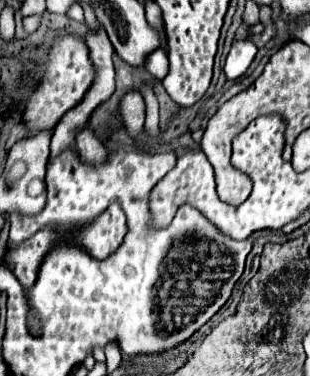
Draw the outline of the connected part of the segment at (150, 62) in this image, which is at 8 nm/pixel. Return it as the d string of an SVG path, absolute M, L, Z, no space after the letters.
M159 49L151 51L145 59L145 69L155 77L155 79L163 79L167 75L167 69L169 69L169 61L167 61L167 55Z

